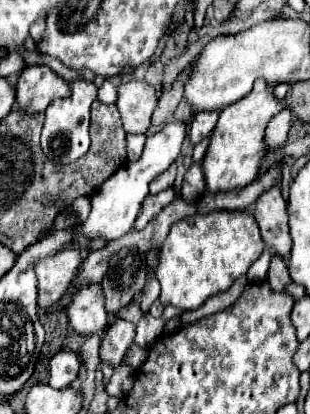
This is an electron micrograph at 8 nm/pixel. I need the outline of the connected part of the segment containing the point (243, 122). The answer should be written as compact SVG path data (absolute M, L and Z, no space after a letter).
M262 78L254 82L250 94L246 94L238 104L230 104L220 112L218 124L210 136L210 146L202 162L206 176L206 186L210 192L232 190L252 182L262 166L266 154L266 126L278 112L284 110L284 104L274 96L272 86Z

